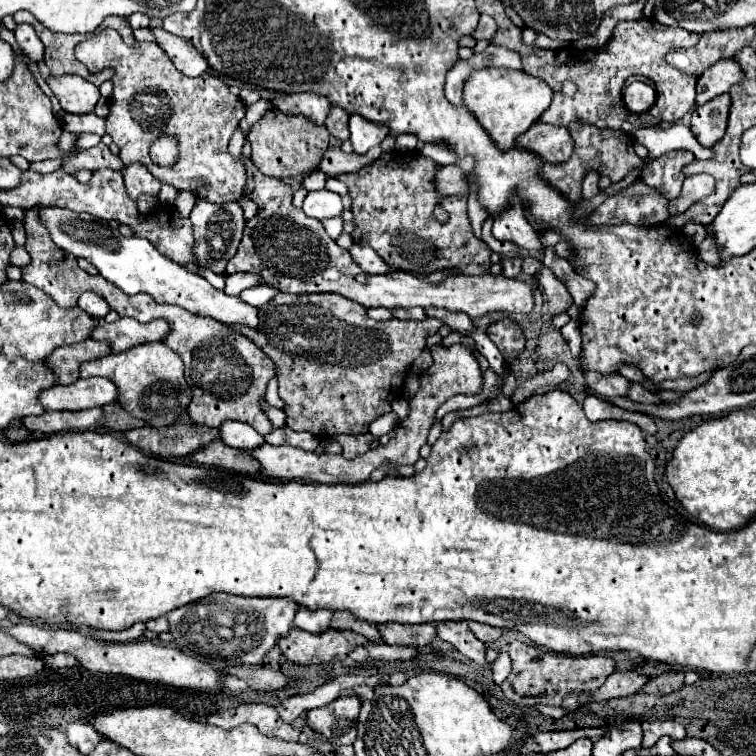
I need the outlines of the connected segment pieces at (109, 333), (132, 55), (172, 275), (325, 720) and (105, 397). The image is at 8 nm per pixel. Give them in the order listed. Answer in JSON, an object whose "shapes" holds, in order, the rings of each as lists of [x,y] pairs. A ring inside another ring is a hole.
{"shapes":[[[[120,317],[114,323],[100,323],[92,331],[92,339],[110,343],[112,353],[122,353],[140,343],[164,341],[168,333],[170,333],[170,325],[164,319],[154,319],[148,325],[144,325],[132,317]]],[[[102,29],[88,37],[86,41],[80,41],[76,45],[76,59],[84,63],[88,69],[104,69],[112,67],[114,73],[114,93],[110,103],[110,113],[106,117],[106,133],[112,137],[112,141],[120,149],[120,159],[124,165],[130,163],[142,163],[146,165],[160,181],[170,183],[178,189],[188,189],[196,193],[198,197],[208,197],[214,203],[226,203],[236,201],[244,191],[244,165],[240,161],[234,161],[234,157],[228,155],[228,141],[232,133],[238,129],[240,119],[246,113],[246,105],[228,91],[226,83],[216,75],[200,75],[200,77],[186,77],[180,73],[170,57],[156,45],[156,43],[134,43],[126,45],[122,37],[114,29]],[[170,135],[178,141],[178,159],[170,167],[160,167],[150,159],[150,145],[160,137]],[[200,179],[208,179],[208,185],[202,187]]],[[[38,207],[38,217],[48,229],[52,241],[66,253],[72,253],[74,257],[84,257],[90,261],[104,279],[120,287],[124,293],[148,293],[158,303],[168,305],[180,305],[188,309],[190,313],[212,317],[220,323],[240,323],[248,327],[258,325],[258,309],[244,303],[240,297],[230,297],[224,291],[214,289],[204,277],[184,269],[182,265],[176,265],[168,257],[164,257],[148,239],[140,239],[136,235],[124,237],[116,227],[110,227],[108,221],[102,219],[80,219],[70,209],[60,207]]],[[[356,695],[338,697],[334,703],[310,709],[306,723],[316,733],[328,737],[336,745],[352,745],[356,739],[356,717],[360,711],[360,699]]],[[[90,377],[78,379],[72,385],[54,385],[40,393],[40,403],[46,403],[46,409],[56,411],[82,411],[92,407],[104,407],[118,401],[118,387],[110,379]]]]}

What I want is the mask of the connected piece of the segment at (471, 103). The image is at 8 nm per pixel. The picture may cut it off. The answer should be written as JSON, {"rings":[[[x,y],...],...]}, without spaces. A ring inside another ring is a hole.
{"rings":[[[482,69],[464,83],[464,105],[472,109],[480,125],[500,149],[512,149],[516,137],[528,131],[552,101],[552,90],[542,79],[516,69]]]}

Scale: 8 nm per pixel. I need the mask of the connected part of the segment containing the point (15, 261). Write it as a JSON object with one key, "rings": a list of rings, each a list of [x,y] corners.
{"rings":[[[16,247],[12,251],[12,265],[20,267],[20,269],[26,267],[26,265],[30,265],[30,255],[28,255],[28,251],[24,247]]]}

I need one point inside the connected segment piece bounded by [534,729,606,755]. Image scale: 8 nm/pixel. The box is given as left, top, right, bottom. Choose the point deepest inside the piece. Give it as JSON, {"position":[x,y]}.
{"position":[550,741]}

